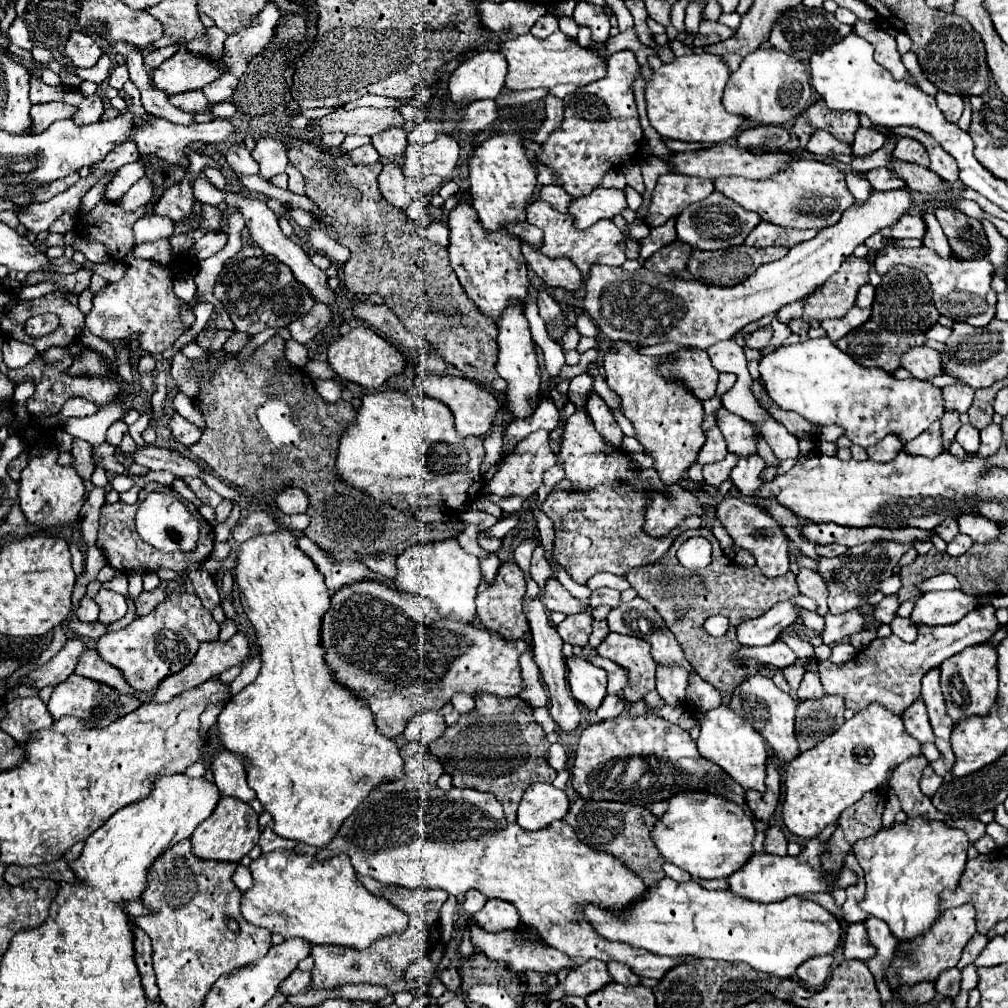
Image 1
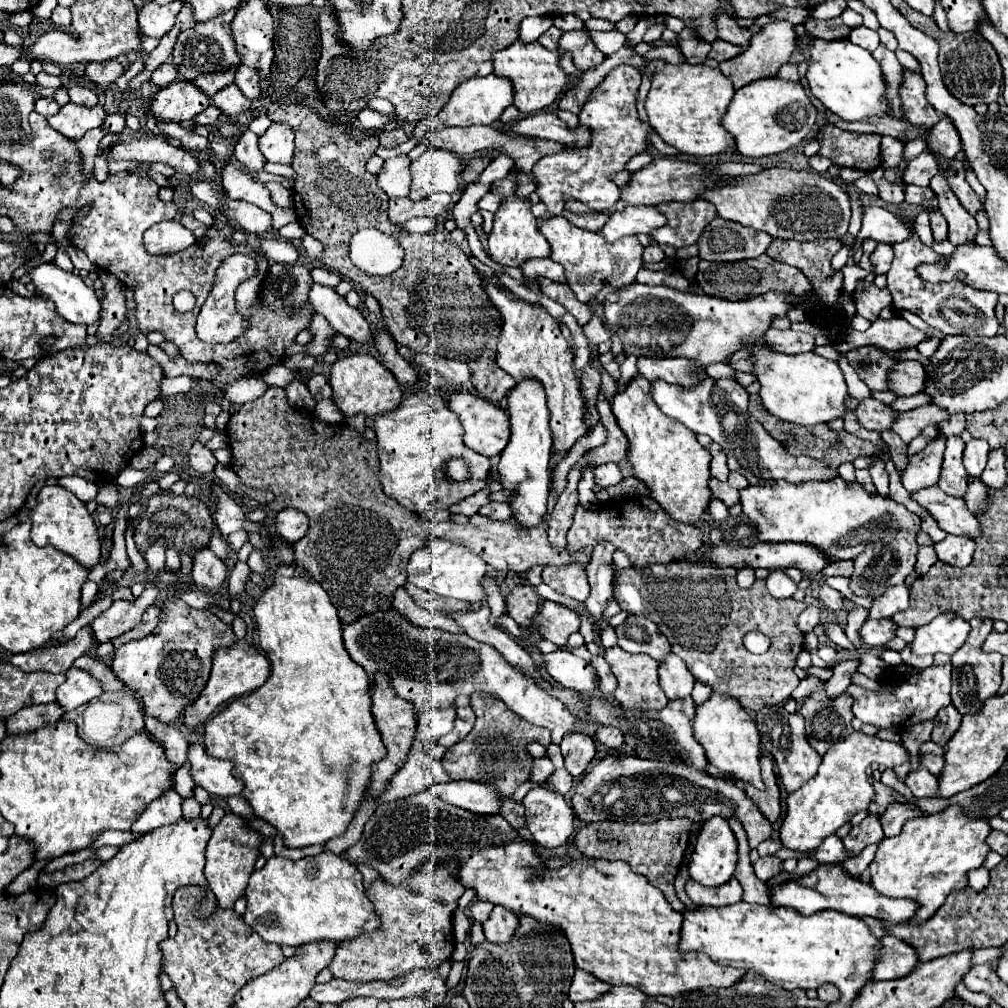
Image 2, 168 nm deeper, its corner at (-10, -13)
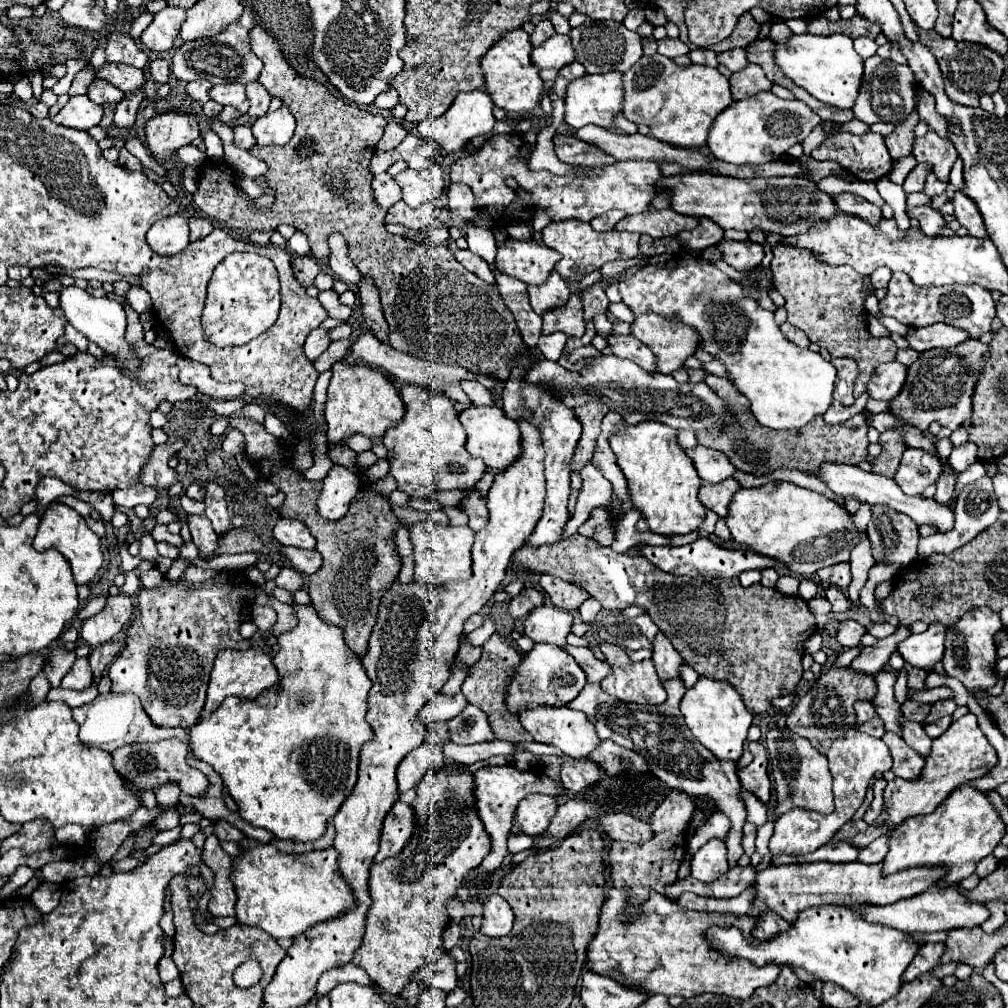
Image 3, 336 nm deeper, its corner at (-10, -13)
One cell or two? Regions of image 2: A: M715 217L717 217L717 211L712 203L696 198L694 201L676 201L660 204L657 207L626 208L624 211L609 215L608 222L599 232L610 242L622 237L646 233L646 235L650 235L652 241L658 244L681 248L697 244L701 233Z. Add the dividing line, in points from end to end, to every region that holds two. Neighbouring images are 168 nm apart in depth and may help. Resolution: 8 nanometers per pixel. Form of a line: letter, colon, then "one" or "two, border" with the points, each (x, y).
A: two, border (656, 208), (663, 214), (666, 222), (649, 234)

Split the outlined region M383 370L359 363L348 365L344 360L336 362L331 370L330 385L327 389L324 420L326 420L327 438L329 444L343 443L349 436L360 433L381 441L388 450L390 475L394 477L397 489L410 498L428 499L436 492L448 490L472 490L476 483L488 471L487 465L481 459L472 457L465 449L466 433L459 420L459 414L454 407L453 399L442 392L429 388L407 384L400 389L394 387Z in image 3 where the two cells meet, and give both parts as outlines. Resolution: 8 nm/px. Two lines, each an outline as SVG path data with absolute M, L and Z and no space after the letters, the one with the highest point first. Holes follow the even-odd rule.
M344 360L336 362L331 370L324 412L329 444L343 443L356 433L363 434L371 440L379 440L390 427L396 426L404 417L405 405L399 389L394 386L388 380L387 373L375 366L363 363L348 365Z
M407 384L399 389L402 402L405 405L404 417L386 431L379 441L388 450L390 475L394 477L397 489L406 493L410 498L418 500L428 499L436 492L448 490L472 490L476 483L488 471L487 465L481 459L472 457L465 449L466 433L459 420L459 414L454 407L453 399L442 392L435 392L429 388Z

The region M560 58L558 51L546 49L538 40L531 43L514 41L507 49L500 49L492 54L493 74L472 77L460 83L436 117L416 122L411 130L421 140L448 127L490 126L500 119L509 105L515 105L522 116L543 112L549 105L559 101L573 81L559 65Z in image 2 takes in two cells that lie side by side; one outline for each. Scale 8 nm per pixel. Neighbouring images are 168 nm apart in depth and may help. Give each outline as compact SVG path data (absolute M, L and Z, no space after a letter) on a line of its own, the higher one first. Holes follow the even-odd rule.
M517 40L507 49L492 54L493 75L511 81L514 91L512 105L515 105L522 116L543 112L549 105L559 101L560 96L571 86L573 79L559 65L560 58L558 51L546 49L538 40L531 43Z
M490 74L485 77L472 77L468 81L460 83L457 89L451 93L444 108L434 118L428 118L416 122L411 130L418 139L427 139L428 135L437 133L448 127L471 127L471 125L490 126L498 121L503 111L513 103L513 87L511 81Z

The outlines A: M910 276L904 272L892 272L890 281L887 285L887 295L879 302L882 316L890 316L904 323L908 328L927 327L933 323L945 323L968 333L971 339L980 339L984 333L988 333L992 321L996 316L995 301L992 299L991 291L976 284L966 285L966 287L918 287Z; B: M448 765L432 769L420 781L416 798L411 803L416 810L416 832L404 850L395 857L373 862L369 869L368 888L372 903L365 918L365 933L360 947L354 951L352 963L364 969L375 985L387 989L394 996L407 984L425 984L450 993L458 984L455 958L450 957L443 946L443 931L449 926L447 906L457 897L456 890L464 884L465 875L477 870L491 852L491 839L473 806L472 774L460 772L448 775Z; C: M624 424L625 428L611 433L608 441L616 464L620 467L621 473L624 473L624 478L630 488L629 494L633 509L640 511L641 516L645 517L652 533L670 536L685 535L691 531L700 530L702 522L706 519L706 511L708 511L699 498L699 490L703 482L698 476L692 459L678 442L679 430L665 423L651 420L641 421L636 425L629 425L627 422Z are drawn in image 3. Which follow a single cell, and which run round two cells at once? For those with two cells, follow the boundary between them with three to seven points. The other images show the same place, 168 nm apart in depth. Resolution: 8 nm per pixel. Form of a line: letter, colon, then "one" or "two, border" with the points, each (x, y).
A: one
B: two, border (446, 954), (429, 964), (415, 969), (408, 976), (410, 982)
C: one

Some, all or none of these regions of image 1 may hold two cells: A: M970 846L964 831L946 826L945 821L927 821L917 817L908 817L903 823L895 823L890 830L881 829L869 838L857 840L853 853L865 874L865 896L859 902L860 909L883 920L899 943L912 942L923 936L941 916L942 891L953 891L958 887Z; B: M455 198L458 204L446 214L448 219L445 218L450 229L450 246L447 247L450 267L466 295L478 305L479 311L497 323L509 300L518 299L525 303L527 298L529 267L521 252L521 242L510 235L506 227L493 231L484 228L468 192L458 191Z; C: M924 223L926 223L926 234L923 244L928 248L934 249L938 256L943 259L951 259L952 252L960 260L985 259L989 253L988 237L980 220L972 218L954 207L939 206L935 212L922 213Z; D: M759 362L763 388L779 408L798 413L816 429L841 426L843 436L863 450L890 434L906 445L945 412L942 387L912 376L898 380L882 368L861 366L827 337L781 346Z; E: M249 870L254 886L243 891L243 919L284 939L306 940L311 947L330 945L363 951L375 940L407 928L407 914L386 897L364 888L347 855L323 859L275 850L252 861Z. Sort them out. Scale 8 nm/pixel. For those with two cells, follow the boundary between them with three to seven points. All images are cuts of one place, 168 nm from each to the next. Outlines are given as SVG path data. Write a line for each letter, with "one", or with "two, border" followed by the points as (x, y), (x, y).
A: one
B: one
C: two, border (933, 213), (943, 232), (952, 251)
D: one
E: one

